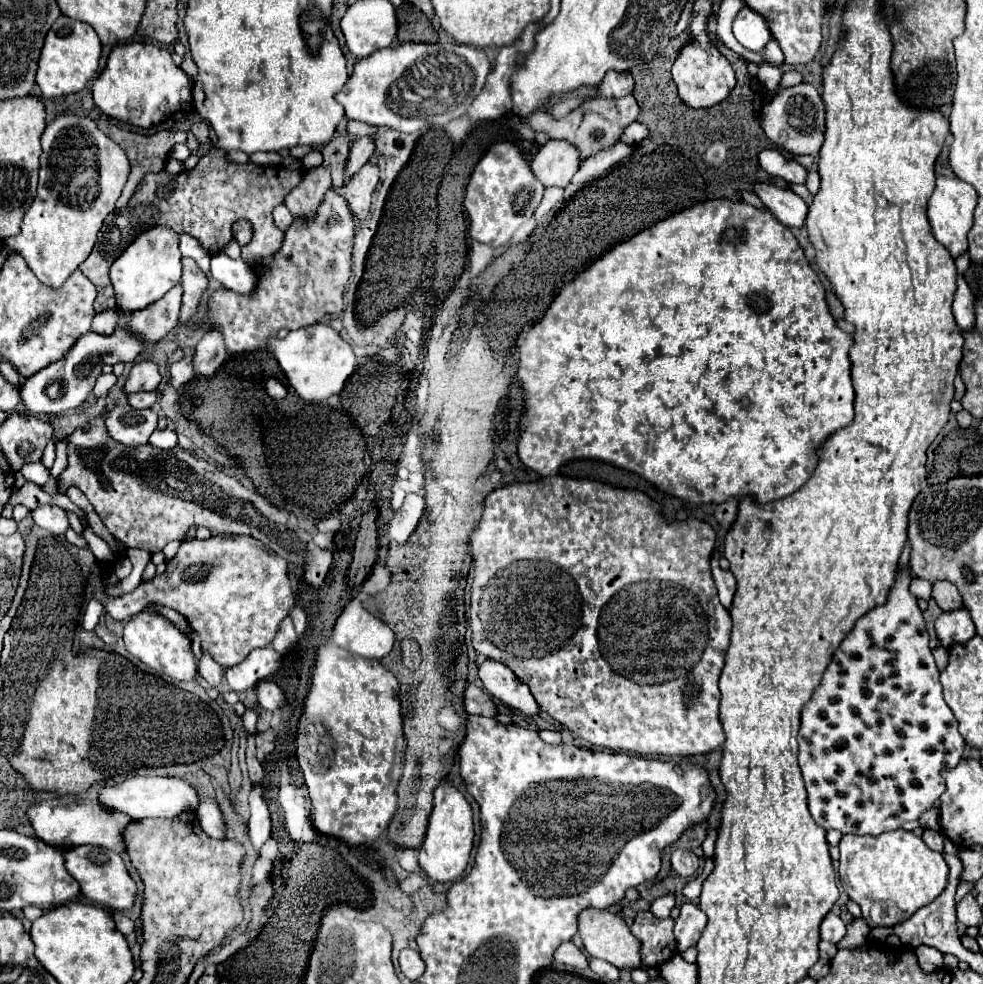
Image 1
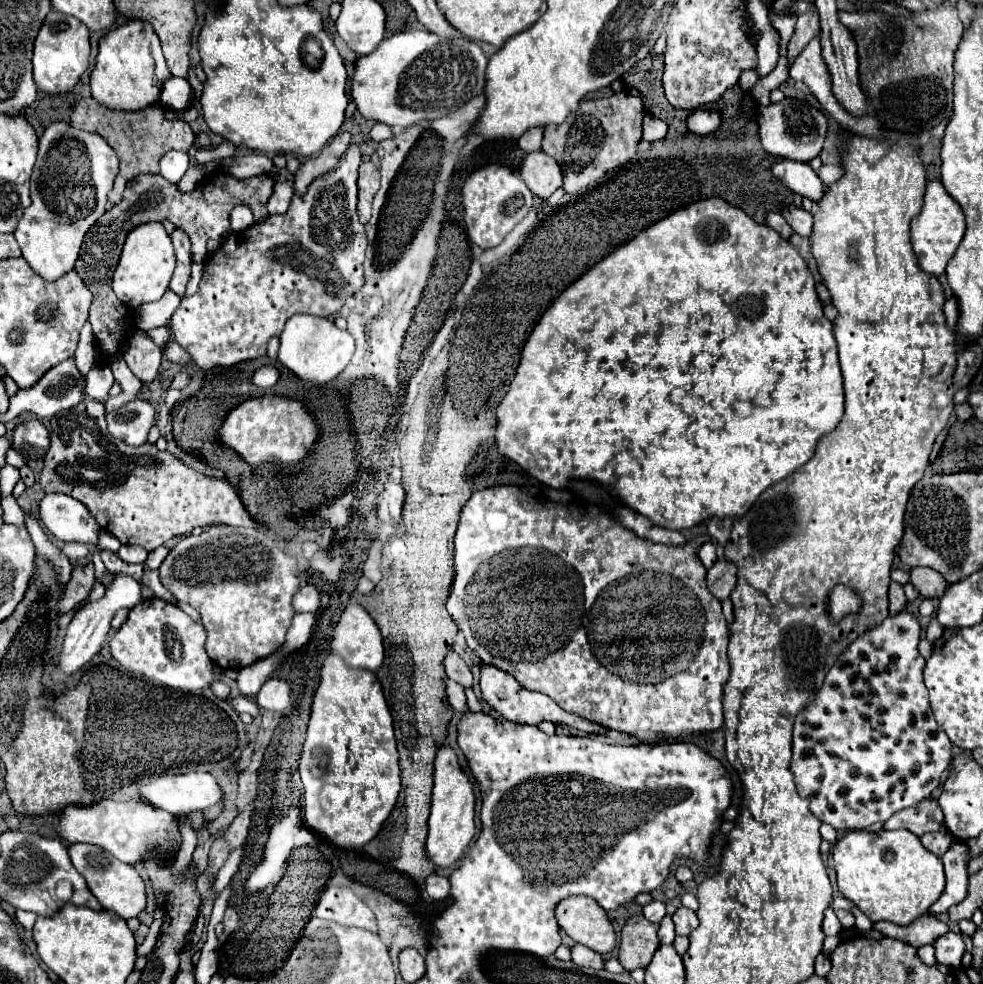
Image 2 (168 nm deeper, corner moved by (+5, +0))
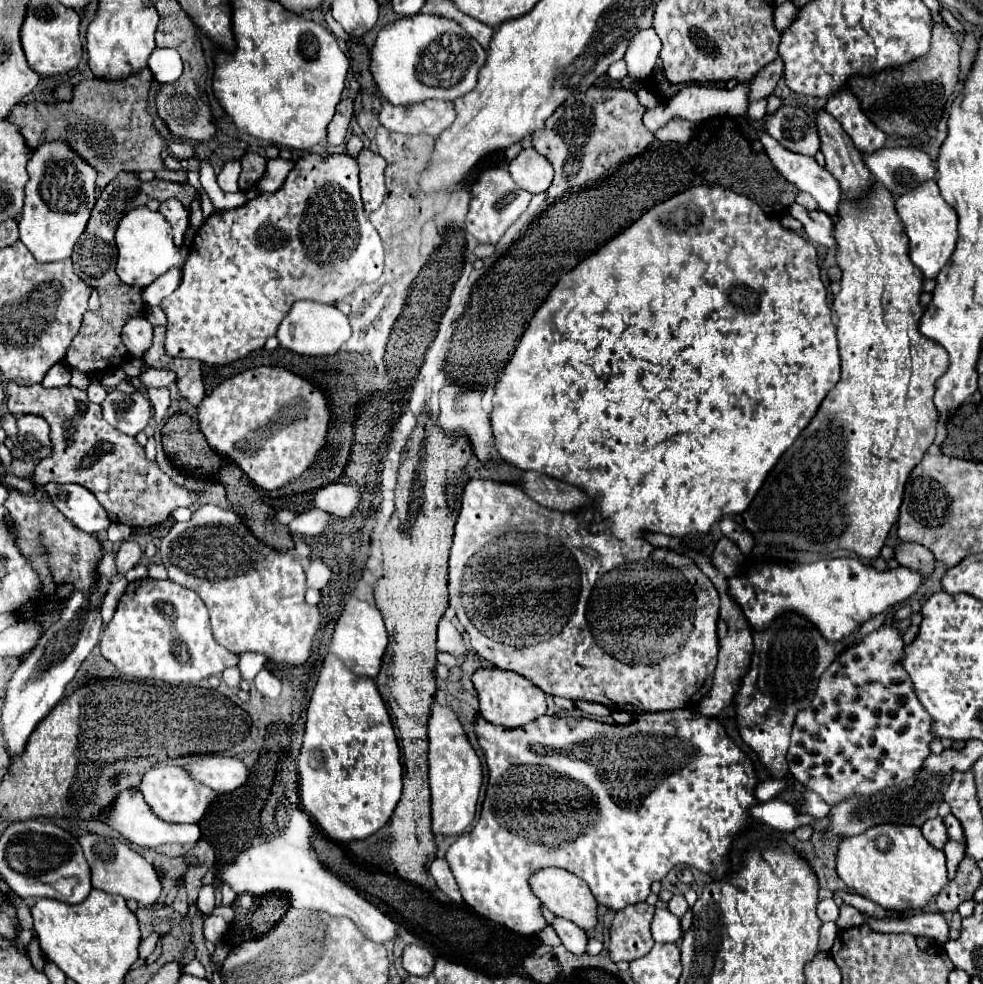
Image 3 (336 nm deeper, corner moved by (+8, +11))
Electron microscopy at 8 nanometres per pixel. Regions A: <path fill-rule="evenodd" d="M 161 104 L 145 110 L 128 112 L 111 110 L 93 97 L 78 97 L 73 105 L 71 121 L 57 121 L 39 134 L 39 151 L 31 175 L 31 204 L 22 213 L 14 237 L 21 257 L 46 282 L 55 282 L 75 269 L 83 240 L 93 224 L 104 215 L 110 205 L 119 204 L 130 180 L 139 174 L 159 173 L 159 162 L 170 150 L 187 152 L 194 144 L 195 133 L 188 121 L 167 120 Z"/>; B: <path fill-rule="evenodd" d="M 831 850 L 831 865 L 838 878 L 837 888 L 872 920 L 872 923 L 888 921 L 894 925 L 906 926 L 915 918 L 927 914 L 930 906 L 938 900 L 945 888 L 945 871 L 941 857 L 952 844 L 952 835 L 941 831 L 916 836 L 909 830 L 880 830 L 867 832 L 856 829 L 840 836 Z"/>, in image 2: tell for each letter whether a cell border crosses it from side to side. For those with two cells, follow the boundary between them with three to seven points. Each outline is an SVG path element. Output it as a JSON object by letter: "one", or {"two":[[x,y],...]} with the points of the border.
{"A":{"two":[[70,121],[75,127],[101,135],[118,156],[118,171],[107,195],[109,203]]},"B":{"two":[[920,837],[920,842],[940,857]]}}

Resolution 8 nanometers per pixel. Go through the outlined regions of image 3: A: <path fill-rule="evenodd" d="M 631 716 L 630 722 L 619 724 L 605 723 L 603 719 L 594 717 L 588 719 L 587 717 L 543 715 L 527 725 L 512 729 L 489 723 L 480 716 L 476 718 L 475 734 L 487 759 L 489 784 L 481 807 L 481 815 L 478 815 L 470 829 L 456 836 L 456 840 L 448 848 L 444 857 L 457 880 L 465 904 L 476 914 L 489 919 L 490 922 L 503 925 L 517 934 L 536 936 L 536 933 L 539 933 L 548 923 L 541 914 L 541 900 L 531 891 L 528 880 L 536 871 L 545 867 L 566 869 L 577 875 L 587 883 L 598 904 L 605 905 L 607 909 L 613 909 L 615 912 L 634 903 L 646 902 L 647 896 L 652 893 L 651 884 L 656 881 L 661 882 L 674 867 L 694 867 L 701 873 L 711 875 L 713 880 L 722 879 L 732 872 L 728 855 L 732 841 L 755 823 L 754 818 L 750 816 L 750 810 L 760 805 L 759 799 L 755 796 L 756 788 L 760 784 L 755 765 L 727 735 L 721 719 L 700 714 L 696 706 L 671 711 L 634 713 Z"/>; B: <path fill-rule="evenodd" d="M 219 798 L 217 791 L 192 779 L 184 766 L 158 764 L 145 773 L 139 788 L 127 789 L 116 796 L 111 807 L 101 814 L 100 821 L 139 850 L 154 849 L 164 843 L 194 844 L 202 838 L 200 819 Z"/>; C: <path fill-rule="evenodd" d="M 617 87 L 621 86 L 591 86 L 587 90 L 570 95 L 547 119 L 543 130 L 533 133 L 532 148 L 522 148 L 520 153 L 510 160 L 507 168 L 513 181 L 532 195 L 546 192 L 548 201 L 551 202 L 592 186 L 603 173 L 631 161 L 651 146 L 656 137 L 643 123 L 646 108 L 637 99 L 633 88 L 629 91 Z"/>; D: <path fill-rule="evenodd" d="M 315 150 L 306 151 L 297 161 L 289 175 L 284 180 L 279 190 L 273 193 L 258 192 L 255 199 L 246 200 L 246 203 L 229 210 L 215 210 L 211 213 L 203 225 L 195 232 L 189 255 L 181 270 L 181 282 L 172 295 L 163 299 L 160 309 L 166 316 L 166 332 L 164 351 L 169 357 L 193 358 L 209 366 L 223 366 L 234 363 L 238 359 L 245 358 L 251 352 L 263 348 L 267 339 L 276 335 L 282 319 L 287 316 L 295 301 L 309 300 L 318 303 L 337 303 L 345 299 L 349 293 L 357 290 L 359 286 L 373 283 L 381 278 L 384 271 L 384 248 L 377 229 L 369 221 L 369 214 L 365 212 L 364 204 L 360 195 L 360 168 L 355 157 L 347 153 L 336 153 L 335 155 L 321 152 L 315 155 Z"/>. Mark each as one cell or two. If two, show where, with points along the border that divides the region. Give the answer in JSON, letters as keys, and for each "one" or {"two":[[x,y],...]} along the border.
{"A":"one","B":{"two":[[138,788],[144,802],[160,818],[168,822],[198,824]]},"C":{"two":[[531,148],[539,152],[552,167],[553,176],[546,191]]},"D":"one"}

